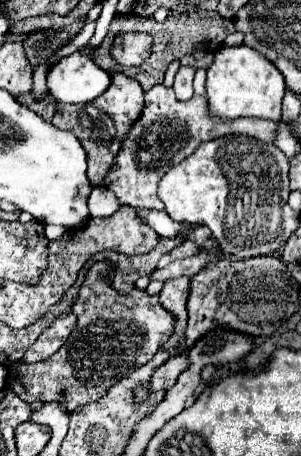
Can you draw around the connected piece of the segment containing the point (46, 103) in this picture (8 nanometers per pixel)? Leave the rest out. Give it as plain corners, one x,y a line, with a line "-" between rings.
32,92
30,94
26,94
26,96
18,96
18,102
20,104
26,104
30,110
34,110
38,116
42,116
44,120
52,120
52,116
54,116
54,112
56,112
56,100
52,98
52,96
48,96
46,94
46,98
42,100
42,102
34,102
34,98
32,98

